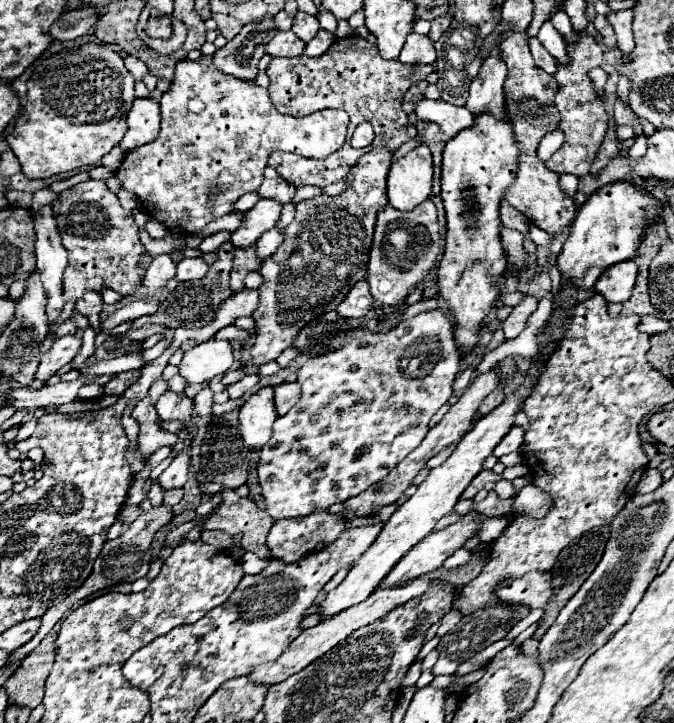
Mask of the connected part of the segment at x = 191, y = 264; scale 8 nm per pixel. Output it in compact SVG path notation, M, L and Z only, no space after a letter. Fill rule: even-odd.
M182 258L176 264L176 280L198 280L206 274L208 264L202 258Z

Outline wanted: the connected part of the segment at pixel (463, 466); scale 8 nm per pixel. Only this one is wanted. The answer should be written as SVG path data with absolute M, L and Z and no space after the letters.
M540 352L534 360L534 366L532 370L528 372L528 378L526 382L508 398L504 398L504 402L492 410L490 414L486 414L482 420L478 420L474 424L474 428L456 444L454 452L448 456L448 460L438 466L438 468L432 468L428 478L418 486L418 490L390 516L390 520L384 524L382 532L378 534L378 538L374 540L374 544L370 546L368 552L364 552L364 556L350 568L348 576L344 578L344 582L332 590L324 602L320 604L320 614L322 614L322 620L332 616L332 614L338 614L358 602L362 602L364 598L368 598L372 594L372 590L376 590L376 586L380 584L380 580L392 570L392 566L414 546L418 544L426 534L430 534L436 526L436 522L448 514L450 510L454 510L460 494L464 492L464 488L472 482L472 478L482 470L482 464L484 460L492 454L492 450L496 448L496 444L502 440L502 436L510 430L510 426L514 424L514 414L516 410L520 408L520 404L530 396L530 384L532 384L532 378L542 372L544 368L538 366L538 360L540 360Z

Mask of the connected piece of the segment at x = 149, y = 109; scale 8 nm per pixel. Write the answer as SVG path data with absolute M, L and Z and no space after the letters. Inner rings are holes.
M136 98L132 110L126 116L128 130L120 142L124 152L132 150L134 146L152 142L160 132L160 104L148 98Z

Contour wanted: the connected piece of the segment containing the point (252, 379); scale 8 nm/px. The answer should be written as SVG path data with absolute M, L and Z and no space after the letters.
M252 374L252 376L244 376L242 380L230 384L230 386L226 388L226 392L230 394L230 398L240 398L240 396L246 394L250 388L254 388L254 386L258 384L258 380L260 380L260 378L258 378L256 374Z

